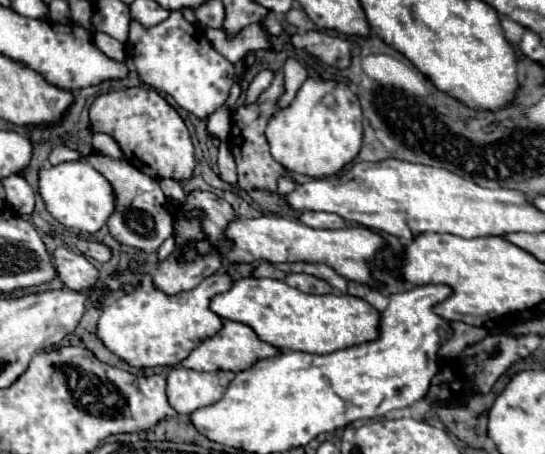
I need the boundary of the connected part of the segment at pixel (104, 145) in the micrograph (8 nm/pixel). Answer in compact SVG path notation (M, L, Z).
M96 134L96 150L102 154L108 154L108 156L114 156L114 158L124 158L122 150L114 142L114 138L108 134Z

